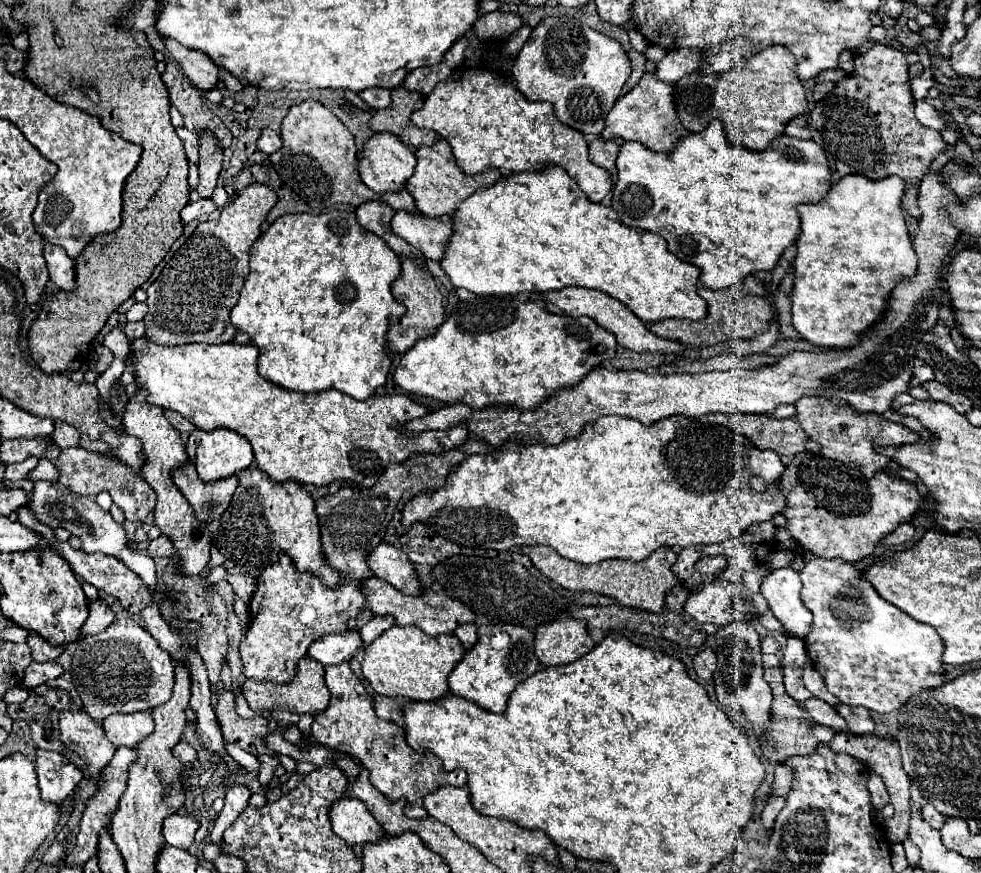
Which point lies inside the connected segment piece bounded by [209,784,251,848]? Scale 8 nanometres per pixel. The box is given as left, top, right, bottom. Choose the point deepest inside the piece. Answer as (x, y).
(237, 798)

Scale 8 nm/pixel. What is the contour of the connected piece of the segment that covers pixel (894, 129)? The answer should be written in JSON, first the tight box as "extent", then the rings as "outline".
{"extent":[811,44,947,218],"outline":[[[873,44],[865,54],[859,54],[855,58],[855,70],[835,84],[835,88],[815,104],[811,112],[811,126],[821,134],[823,146],[827,152],[835,158],[837,174],[843,178],[847,174],[861,174],[867,178],[885,178],[885,176],[899,176],[905,182],[905,194],[903,194],[903,208],[909,216],[919,218],[921,212],[917,208],[917,190],[927,174],[927,168],[931,160],[947,146],[945,140],[937,130],[925,128],[915,118],[915,98],[911,94],[911,76],[909,76],[909,64],[905,62],[905,54],[897,48],[885,46],[885,44]]]}

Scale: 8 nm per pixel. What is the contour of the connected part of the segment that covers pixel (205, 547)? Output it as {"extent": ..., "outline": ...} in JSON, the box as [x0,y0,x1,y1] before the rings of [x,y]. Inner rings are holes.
{"extent":[123,390,213,576],"outline":[[[139,390],[135,394],[135,398],[129,400],[127,410],[123,414],[123,424],[125,424],[125,432],[139,438],[143,444],[143,454],[145,454],[145,462],[141,466],[141,476],[145,478],[145,482],[155,490],[157,494],[157,506],[155,506],[155,526],[161,530],[163,536],[167,536],[173,542],[175,554],[179,556],[177,562],[177,570],[185,576],[201,576],[203,568],[209,562],[209,550],[211,550],[211,540],[213,540],[213,532],[207,528],[205,522],[197,520],[193,516],[193,508],[191,504],[185,500],[185,496],[181,496],[179,488],[175,486],[175,482],[171,480],[171,474],[187,462],[185,456],[185,446],[179,438],[179,432],[175,432],[175,428],[165,420],[163,416],[163,408],[159,406],[151,406],[145,400],[145,390]]]}

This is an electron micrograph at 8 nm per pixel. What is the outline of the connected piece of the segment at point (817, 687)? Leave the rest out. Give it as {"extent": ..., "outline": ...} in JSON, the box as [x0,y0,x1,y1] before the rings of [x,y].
{"extent":[803,664,839,706],"outline":[[[805,664],[805,666],[803,666],[803,684],[807,686],[807,690],[809,690],[815,698],[821,698],[821,700],[825,700],[825,702],[831,704],[831,706],[837,706],[837,704],[839,704],[837,696],[833,696],[833,694],[825,688],[823,678],[821,678],[821,674],[813,668],[813,664]]]}

